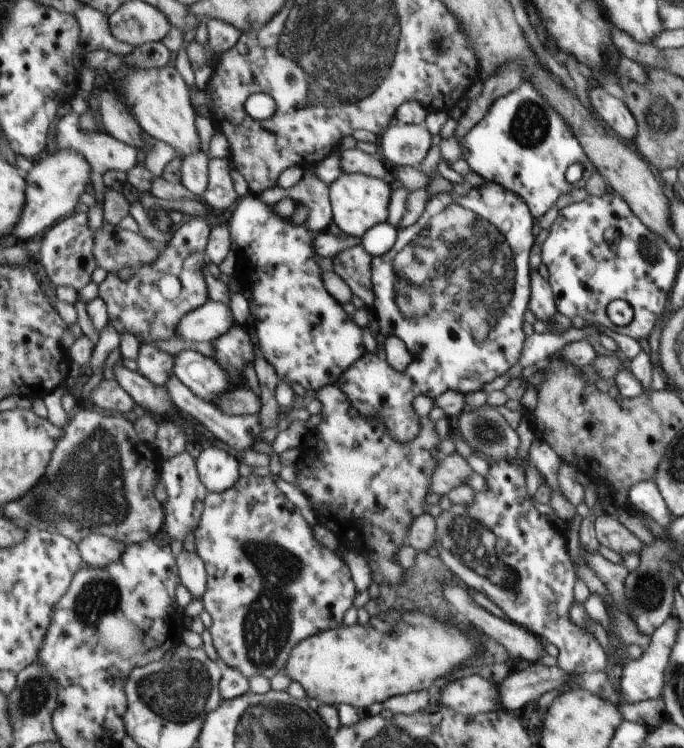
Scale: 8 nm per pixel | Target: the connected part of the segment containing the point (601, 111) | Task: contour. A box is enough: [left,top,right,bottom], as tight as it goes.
[587,87,638,141]

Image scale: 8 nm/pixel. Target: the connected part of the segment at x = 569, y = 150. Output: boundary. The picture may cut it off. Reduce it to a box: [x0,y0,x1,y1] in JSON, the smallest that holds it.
[459,80,595,218]

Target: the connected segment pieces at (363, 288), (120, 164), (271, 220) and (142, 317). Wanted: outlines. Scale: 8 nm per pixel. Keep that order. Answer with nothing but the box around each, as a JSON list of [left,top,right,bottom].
[[331,244,375,310],[53,109,137,233],[225,192,363,391],[99,217,212,344]]

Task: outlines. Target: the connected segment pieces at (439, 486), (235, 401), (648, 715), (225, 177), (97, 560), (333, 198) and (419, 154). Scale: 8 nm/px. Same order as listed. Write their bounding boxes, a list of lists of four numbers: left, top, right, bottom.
[[428,453,472,495],[211,386,261,415],[618,698,667,729],[203,158,237,212],[79,535,126,568],[328,173,389,240],[377,124,431,168]]

